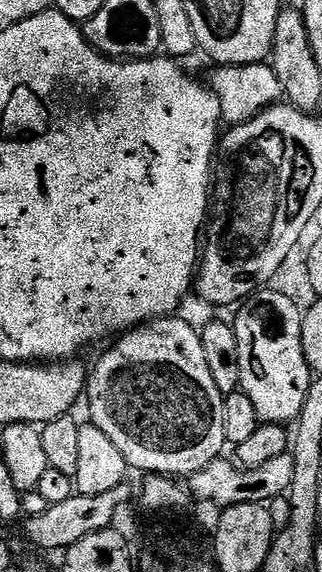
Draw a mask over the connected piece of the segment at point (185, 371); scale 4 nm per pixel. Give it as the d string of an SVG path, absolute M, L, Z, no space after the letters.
M169 316L167 318L153 318L144 323L143 326L133 326L131 330L121 333L119 337L111 343L112 347L101 356L96 362L96 367L91 367L86 383L86 403L88 402L88 414L91 425L102 428L106 436L126 456L129 467L133 471L145 470L143 473L148 476L191 476L206 468L216 458L221 457L226 450L226 439L224 436L224 393L214 384L214 375L210 372L210 367L206 365L206 355L202 348L200 330L192 327L186 319L181 316Z

